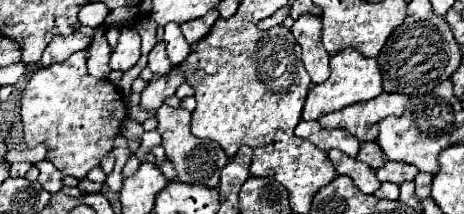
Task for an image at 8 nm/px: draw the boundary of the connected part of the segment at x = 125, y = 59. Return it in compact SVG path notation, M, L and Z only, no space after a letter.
M133 27L121 29L119 43L109 57L109 67L117 69L117 71L127 71L129 67L133 67L139 61L139 57L141 57L139 49L141 49L139 33Z

